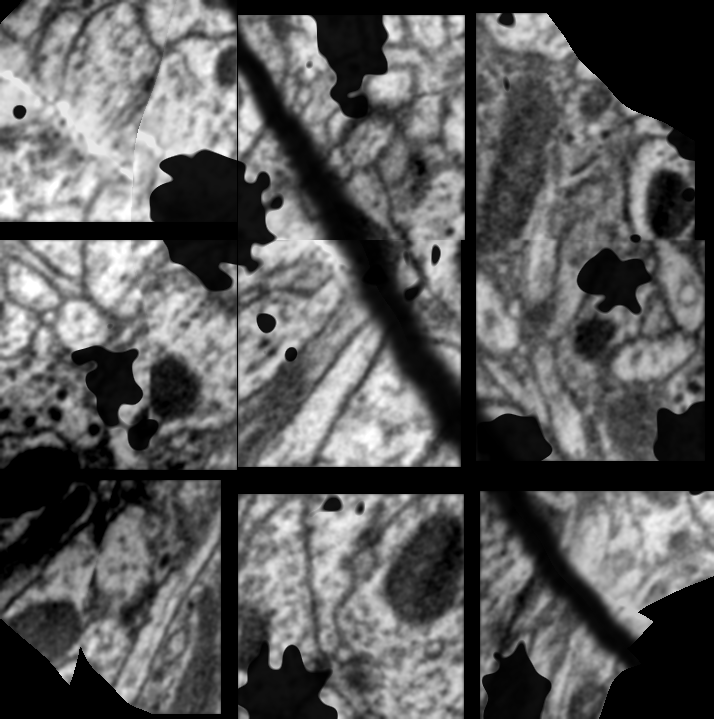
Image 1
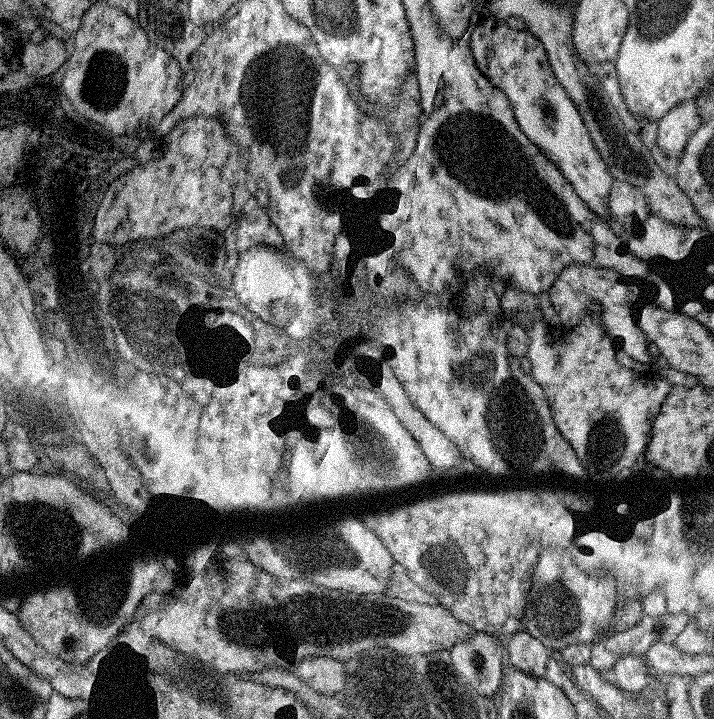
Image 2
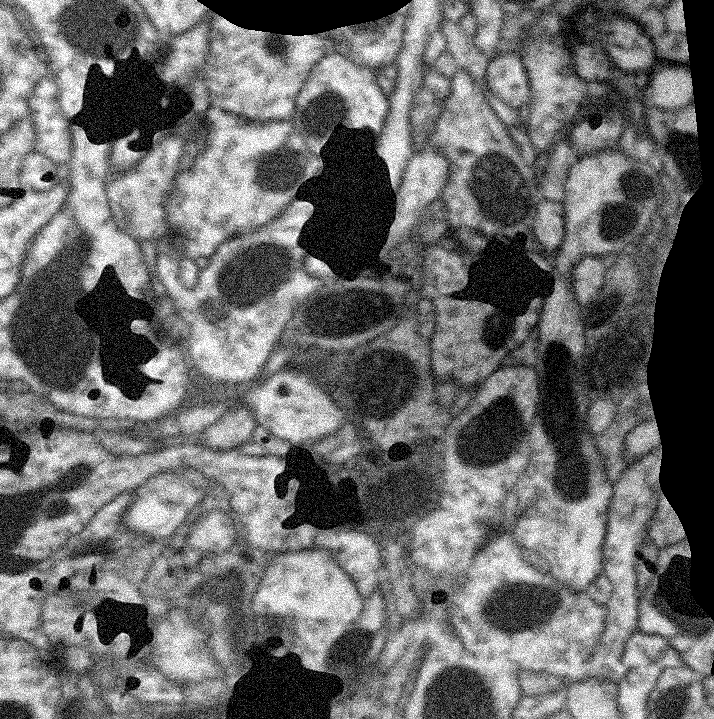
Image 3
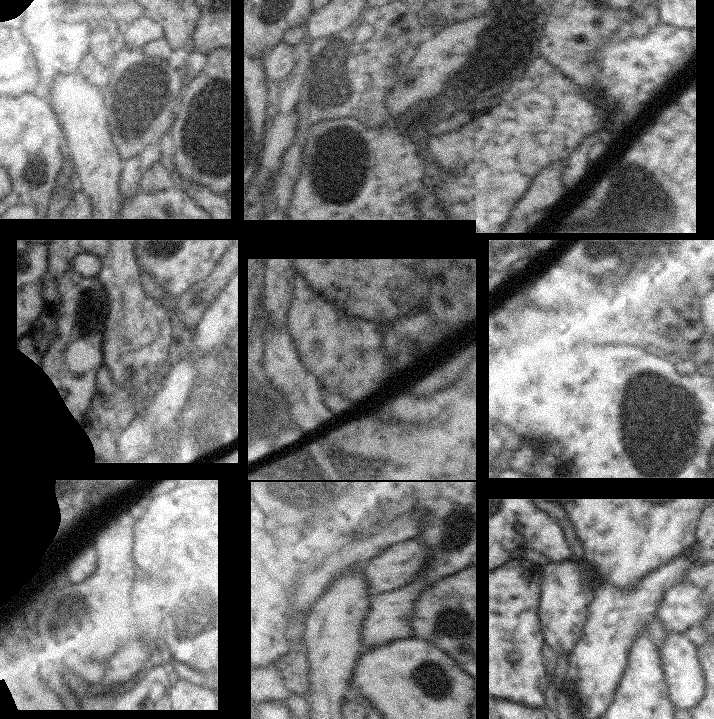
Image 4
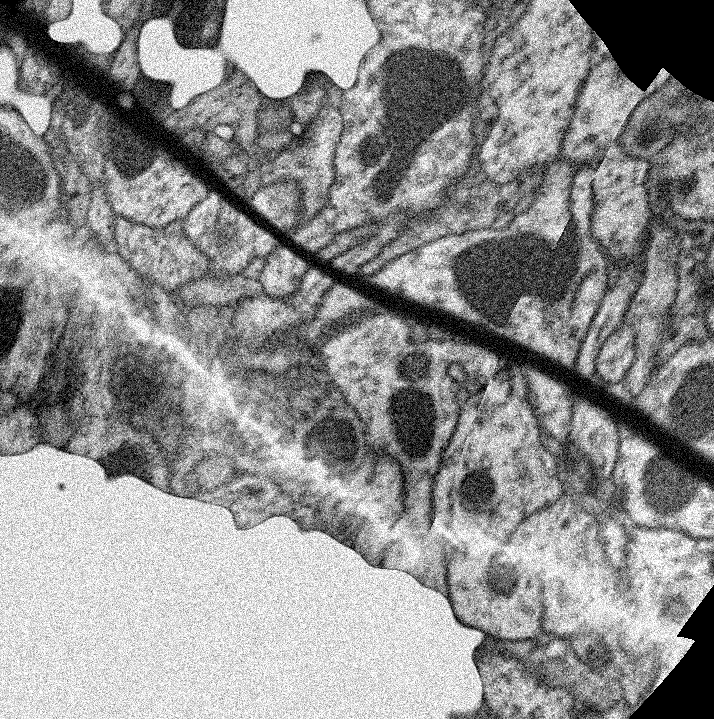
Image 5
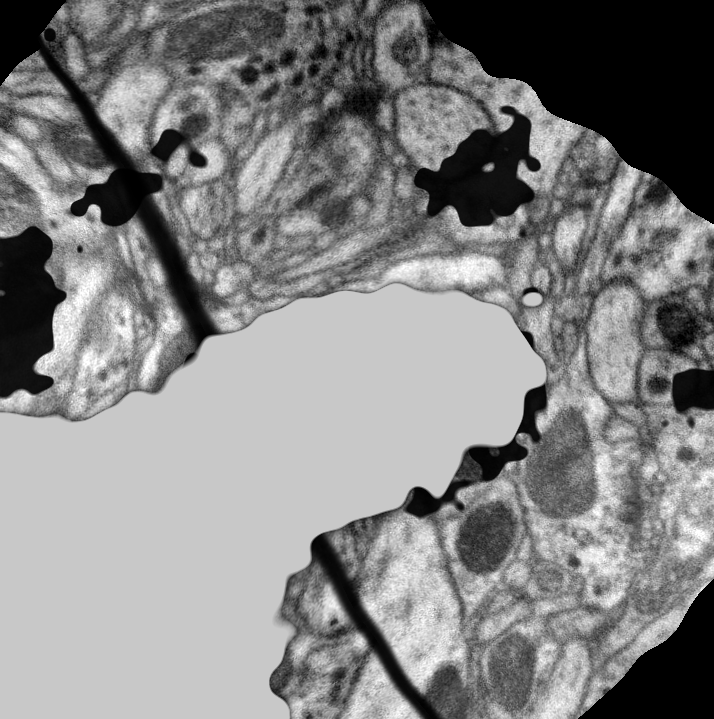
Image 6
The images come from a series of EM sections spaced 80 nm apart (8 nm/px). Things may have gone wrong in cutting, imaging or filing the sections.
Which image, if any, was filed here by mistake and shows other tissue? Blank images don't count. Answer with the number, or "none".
6

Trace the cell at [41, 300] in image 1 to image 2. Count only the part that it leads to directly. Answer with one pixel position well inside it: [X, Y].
[656, 241]

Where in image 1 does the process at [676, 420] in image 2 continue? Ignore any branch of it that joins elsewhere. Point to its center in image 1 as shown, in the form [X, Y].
[110, 67]

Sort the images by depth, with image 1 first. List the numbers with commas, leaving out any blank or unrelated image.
1, 4, 5, 3, 2

